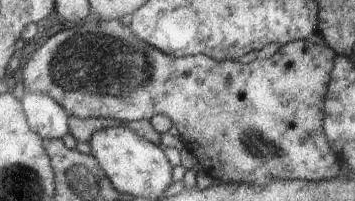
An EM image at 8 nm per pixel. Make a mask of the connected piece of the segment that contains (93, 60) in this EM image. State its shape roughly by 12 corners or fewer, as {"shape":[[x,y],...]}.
{"shape":[[120,19],[49,37],[27,92],[171,119],[221,182],[329,179],[337,49],[171,57]]}

